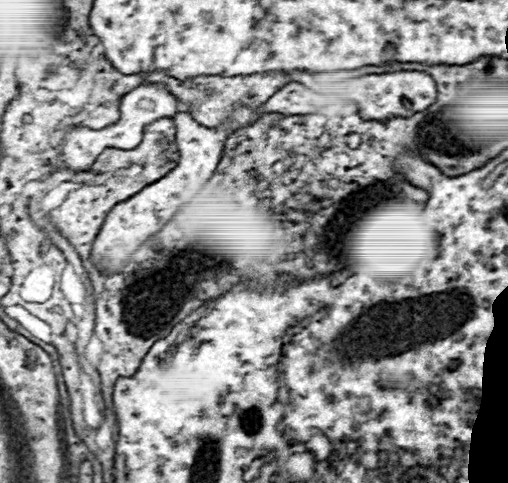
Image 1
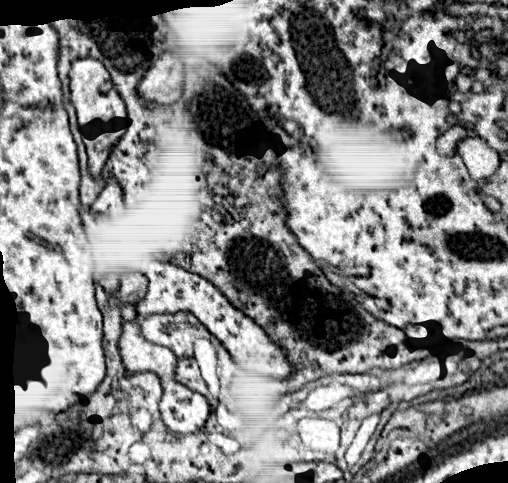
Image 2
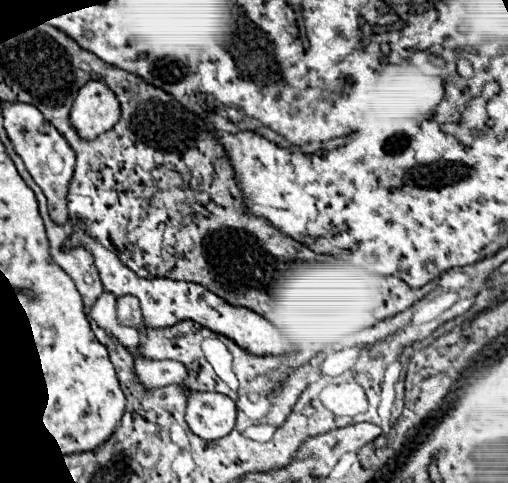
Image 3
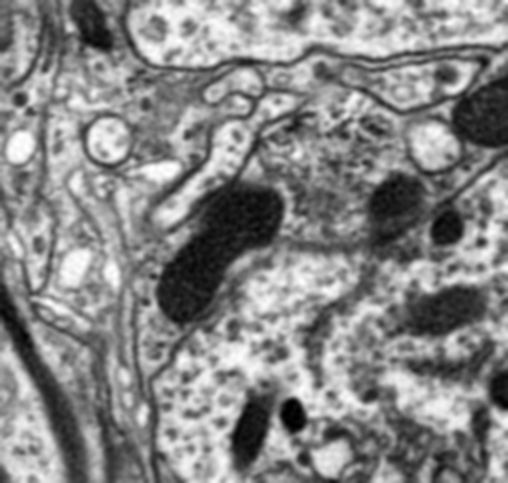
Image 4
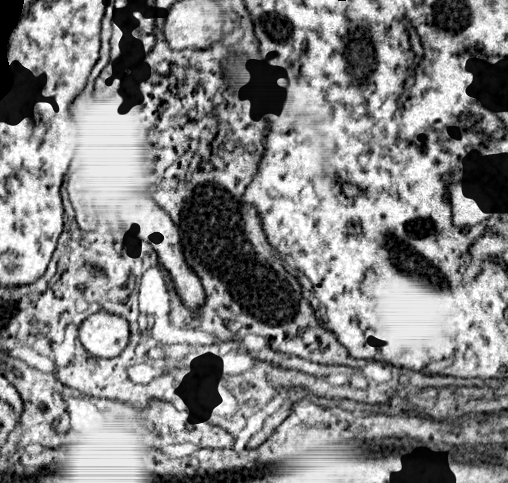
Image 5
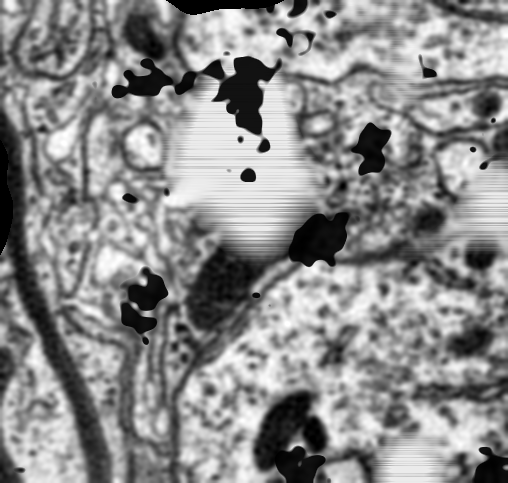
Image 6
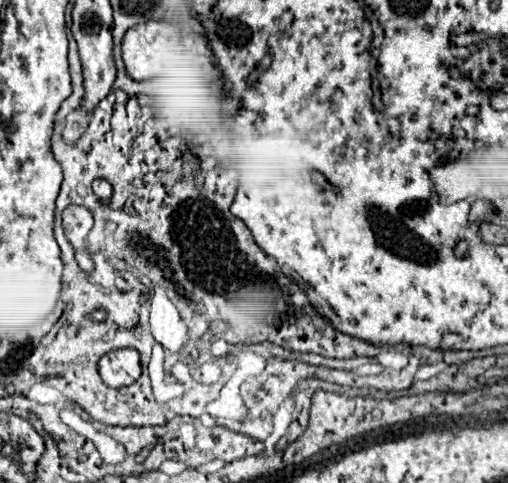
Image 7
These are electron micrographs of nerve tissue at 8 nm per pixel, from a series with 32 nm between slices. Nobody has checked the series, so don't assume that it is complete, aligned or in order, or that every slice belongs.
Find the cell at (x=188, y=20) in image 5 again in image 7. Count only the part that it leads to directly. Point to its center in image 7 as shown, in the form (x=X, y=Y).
(x=151, y=49)

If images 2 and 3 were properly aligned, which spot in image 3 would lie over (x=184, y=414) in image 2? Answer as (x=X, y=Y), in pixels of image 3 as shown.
(x=211, y=418)

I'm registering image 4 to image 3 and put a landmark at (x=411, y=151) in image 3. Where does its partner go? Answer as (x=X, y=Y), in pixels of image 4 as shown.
(x=278, y=426)

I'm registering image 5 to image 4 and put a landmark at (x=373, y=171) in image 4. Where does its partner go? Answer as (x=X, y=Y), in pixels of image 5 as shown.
(x=205, y=86)

